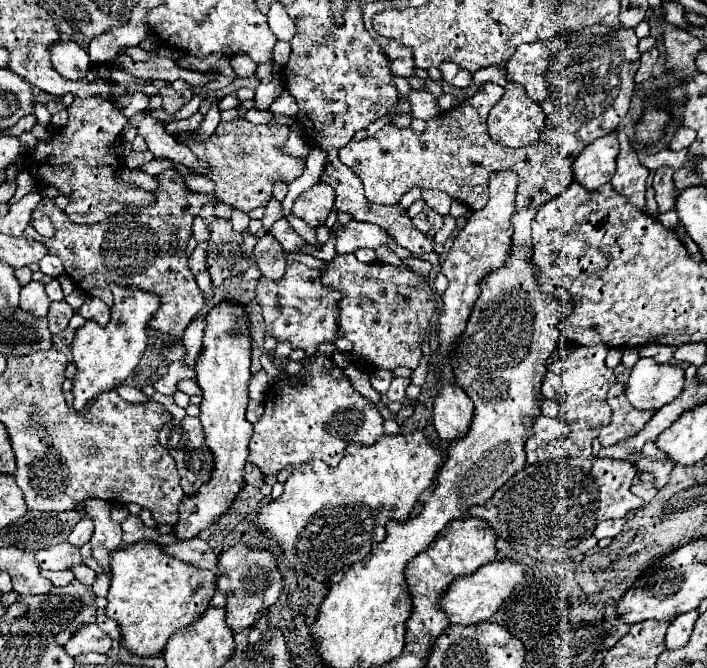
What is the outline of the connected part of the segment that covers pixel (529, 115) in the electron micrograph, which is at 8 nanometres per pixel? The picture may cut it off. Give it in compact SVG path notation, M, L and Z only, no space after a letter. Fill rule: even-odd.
M512 81L504 88L500 101L488 113L490 137L506 147L528 147L534 145L544 131L544 111L524 93L524 87ZM504 103L504 105L502 105Z

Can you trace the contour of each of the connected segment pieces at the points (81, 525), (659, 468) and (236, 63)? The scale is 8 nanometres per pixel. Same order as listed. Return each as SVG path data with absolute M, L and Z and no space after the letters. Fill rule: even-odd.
M86 515L86 517L82 517L82 519L78 521L78 525L76 525L76 527L72 529L72 533L68 535L68 543L80 547L80 545L84 545L84 543L90 541L92 531L94 531L94 523L92 523L90 515Z
M638 463L638 471L648 471L654 473L656 477L656 487L664 487L668 483L668 477L672 473L672 463Z
M232 55L230 65L238 77L252 77L256 73L256 63L248 55Z

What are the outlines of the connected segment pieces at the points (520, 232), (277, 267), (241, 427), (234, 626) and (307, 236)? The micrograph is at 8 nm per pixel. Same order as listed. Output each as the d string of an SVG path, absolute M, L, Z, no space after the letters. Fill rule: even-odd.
M524 209L524 211L516 211L512 215L512 225L514 225L514 235L512 235L512 245L532 245L530 241L530 225L534 219L536 211L534 209Z
M264 235L258 239L256 247L254 247L254 255L256 255L256 263L258 269L262 271L262 275L270 281L280 281L286 273L286 253L282 249L282 245L272 237L272 235Z
M224 299L210 309L210 313L206 315L206 331L204 331L202 345L204 345L204 349L196 361L196 381L204 393L202 403L200 403L200 411L202 411L200 421L204 427L204 439L208 441L208 447L212 447L212 451L214 451L216 469L212 471L212 481L208 481L208 485L204 485L204 489L200 489L200 493L196 497L186 497L180 503L180 509L178 509L180 519L174 527L174 533L182 541L196 537L202 529L210 527L222 513L226 513L232 499L236 497L236 493L242 487L244 463L248 457L248 441L252 437L252 423L248 423L244 417L246 405L248 405L248 383L252 377L250 375L250 355L252 355L250 321L246 317L246 311L240 309L240 303L236 303L236 299Z
M234 545L220 555L220 577L218 589L226 595L226 623L232 631L242 631L250 627L262 611L278 601L284 589L284 579L278 569L278 559L272 551L262 547Z
M290 213L290 215L286 215L286 219L290 221L290 225L294 225L294 229L296 229L296 233L308 243L308 245L312 245L312 247L318 247L318 241L316 241L316 235L314 235L314 229L304 221L304 219L300 219L300 217L296 217L294 213Z

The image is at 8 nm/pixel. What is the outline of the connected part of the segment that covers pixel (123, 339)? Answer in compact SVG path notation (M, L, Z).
M110 283L110 289L114 293L114 305L110 307L108 325L102 327L96 321L86 321L76 331L76 337L72 343L74 363L78 367L78 373L72 379L76 411L82 411L86 403L98 397L100 393L114 389L134 371L134 367L140 363L140 357L146 349L148 323L156 315L156 309L160 307L160 297L156 293L142 291L138 287L122 287L118 283Z

